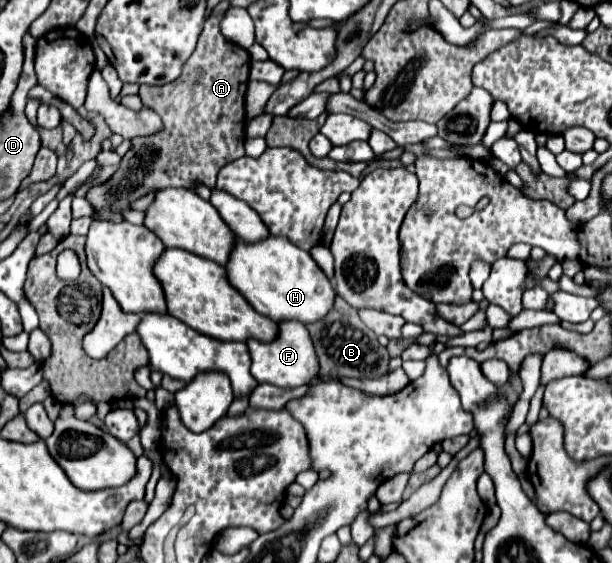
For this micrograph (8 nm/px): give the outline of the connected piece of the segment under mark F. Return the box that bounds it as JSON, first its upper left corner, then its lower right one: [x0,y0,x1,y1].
[248,321,320,389]

